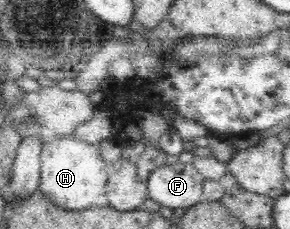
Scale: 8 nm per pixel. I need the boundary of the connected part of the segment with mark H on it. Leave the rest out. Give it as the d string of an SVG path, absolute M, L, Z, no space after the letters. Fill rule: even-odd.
M65 136L43 144L41 151L41 175L38 190L46 198L56 199L60 208L83 210L92 205L108 205L106 188L110 165L100 154L98 144L90 144Z

